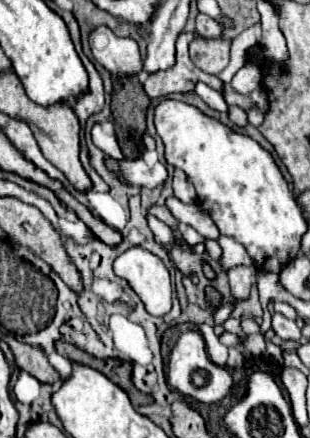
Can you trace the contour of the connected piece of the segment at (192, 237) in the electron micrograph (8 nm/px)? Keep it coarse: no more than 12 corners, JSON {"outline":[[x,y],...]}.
{"outline":[[191,226],[181,228],[181,236],[189,246],[205,242]]}

